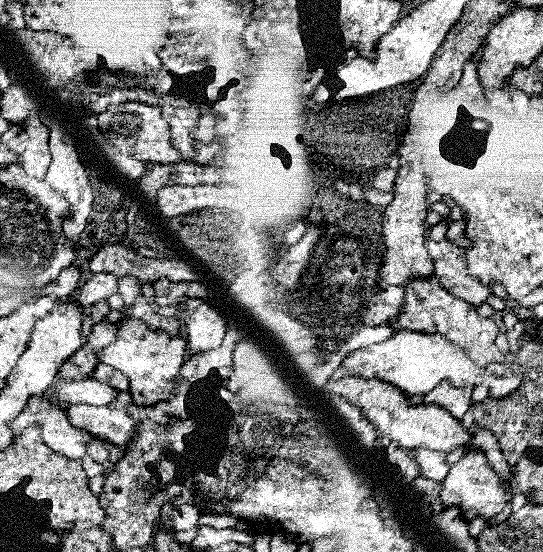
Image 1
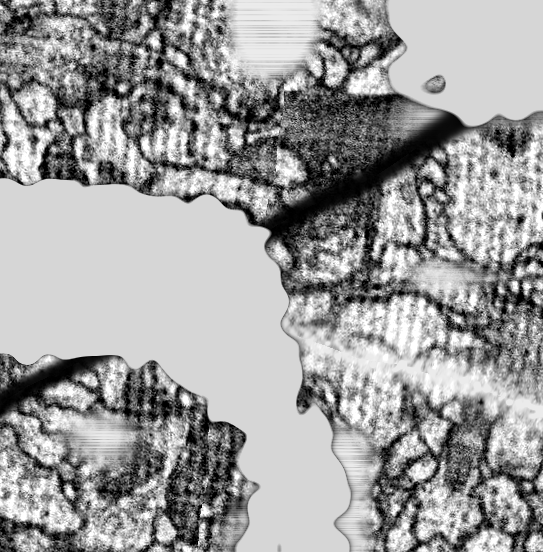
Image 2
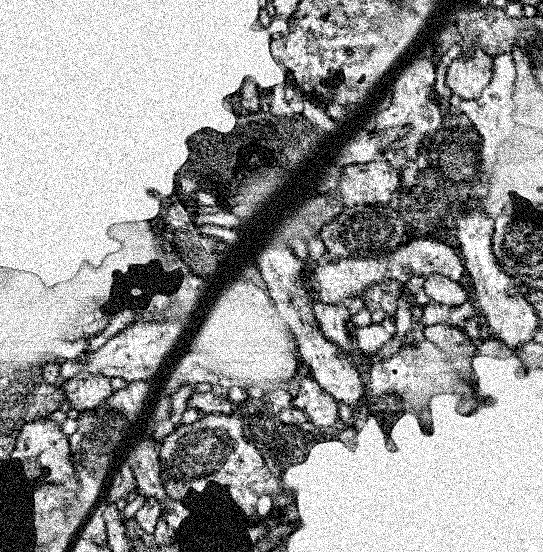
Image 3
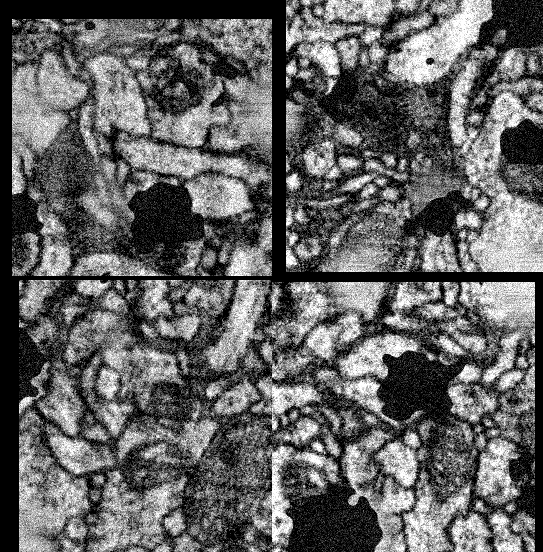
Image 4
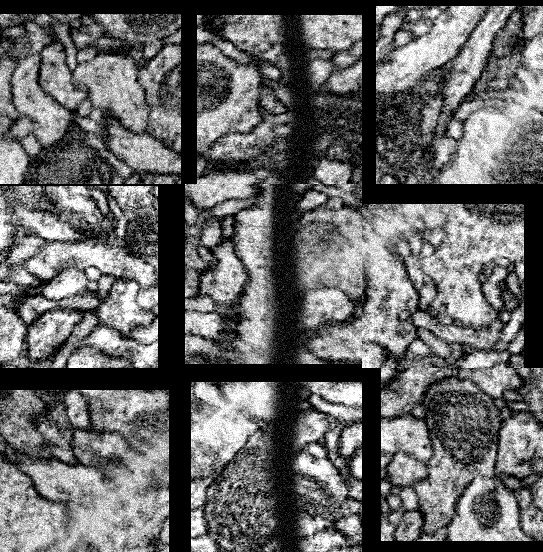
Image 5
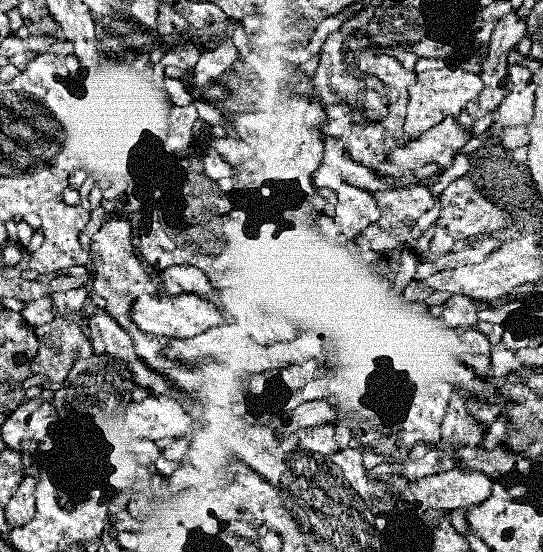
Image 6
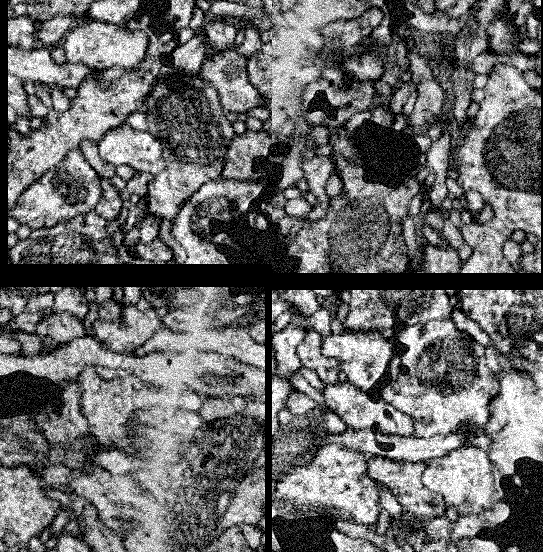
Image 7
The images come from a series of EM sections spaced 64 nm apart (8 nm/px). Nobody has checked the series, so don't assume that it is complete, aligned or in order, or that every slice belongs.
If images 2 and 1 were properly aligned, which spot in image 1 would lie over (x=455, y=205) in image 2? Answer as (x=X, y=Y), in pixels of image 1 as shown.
(x=465, y=246)

